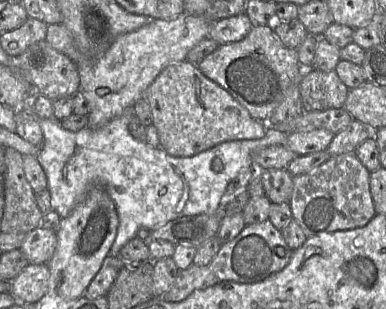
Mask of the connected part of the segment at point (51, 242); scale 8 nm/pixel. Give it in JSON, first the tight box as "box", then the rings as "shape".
{"box":[20,227,57,263],"shape":[[[37,227],[26,234],[20,249],[29,263],[48,263],[57,246],[57,232]]]}

